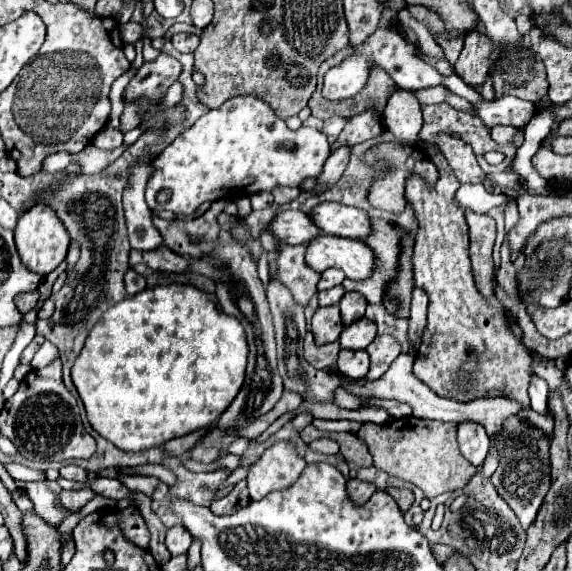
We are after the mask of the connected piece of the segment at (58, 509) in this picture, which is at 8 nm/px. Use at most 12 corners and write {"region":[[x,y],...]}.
{"region":[[16,481],[16,487],[28,495],[34,509],[50,527],[58,531],[64,547],[72,535],[60,531],[66,515],[50,487]]}

